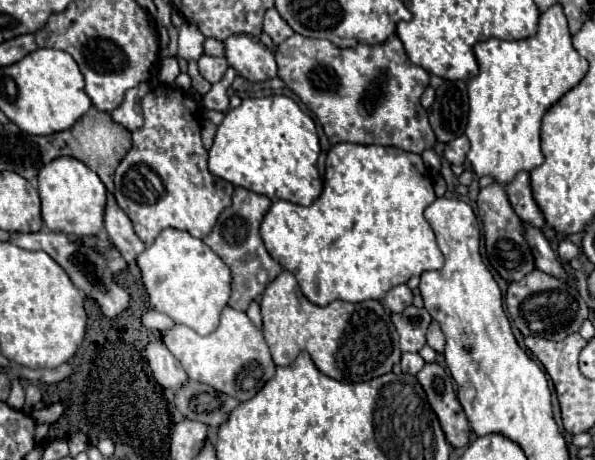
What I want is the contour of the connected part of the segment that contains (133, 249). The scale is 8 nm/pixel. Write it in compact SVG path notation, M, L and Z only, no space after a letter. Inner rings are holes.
M115 200L107 202L103 220L105 220L105 230L111 242L115 244L115 248L123 254L127 262L135 260L145 250L145 244L137 238L129 216L115 204Z

